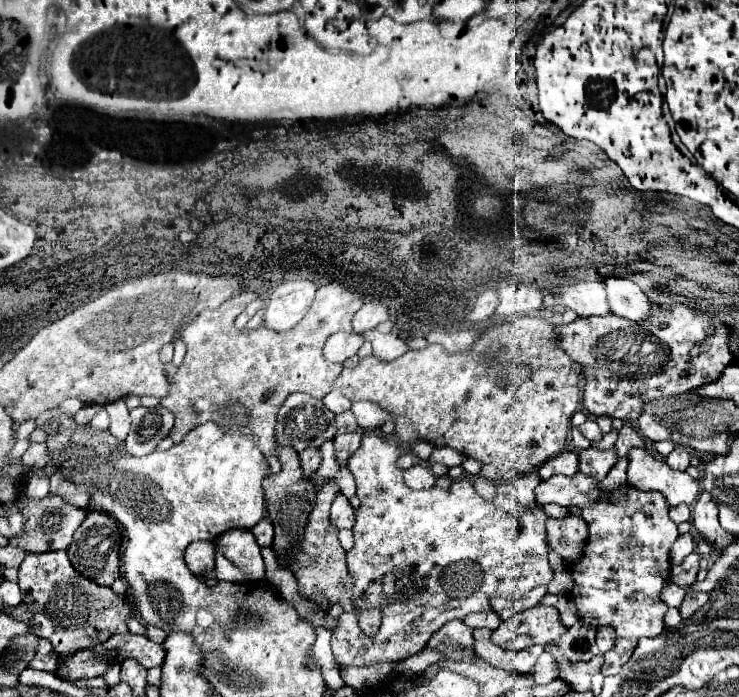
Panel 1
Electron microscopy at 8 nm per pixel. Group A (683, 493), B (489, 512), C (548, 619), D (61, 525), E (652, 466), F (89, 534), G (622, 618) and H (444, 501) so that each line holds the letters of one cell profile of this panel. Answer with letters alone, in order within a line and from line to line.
A E
B H
C
D
F
G

